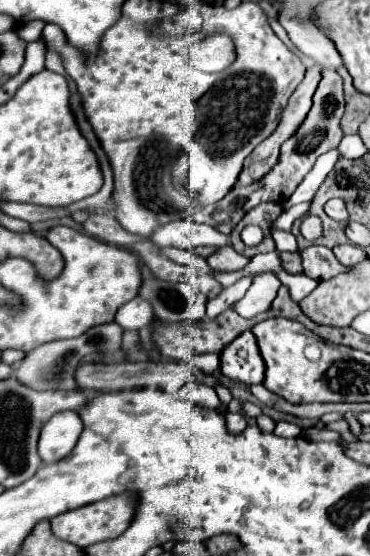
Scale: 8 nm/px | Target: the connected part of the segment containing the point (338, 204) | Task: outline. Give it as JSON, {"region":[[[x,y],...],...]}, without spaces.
{"region":[[[330,199],[325,204],[324,211],[330,218],[336,221],[345,221],[349,216],[344,201],[340,201],[340,199]]]}

